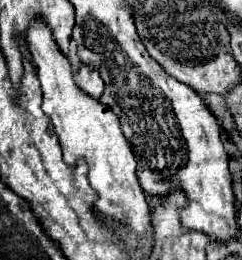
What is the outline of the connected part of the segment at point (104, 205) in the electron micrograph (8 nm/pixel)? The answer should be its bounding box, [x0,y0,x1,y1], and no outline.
[27,19,151,237]

